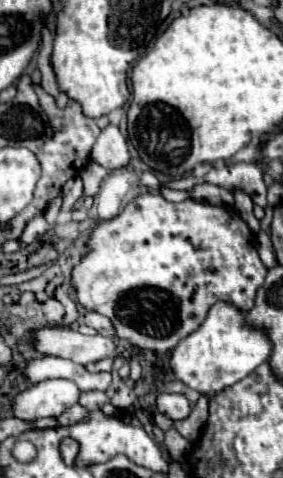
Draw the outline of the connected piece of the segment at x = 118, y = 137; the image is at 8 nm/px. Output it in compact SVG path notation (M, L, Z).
M108 125L100 137L96 139L96 145L92 149L92 161L100 163L106 169L118 169L128 165L130 153L124 135L116 125Z

